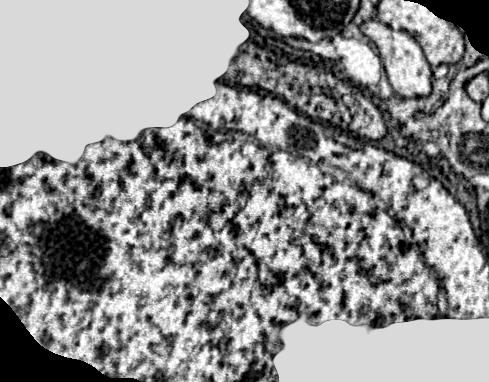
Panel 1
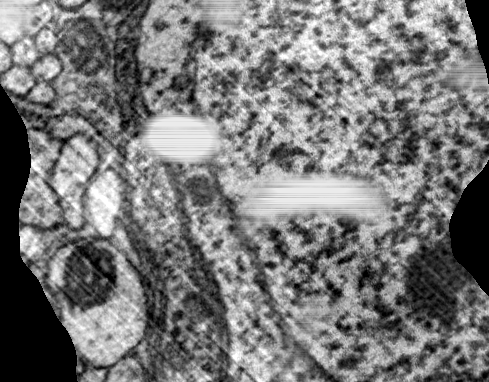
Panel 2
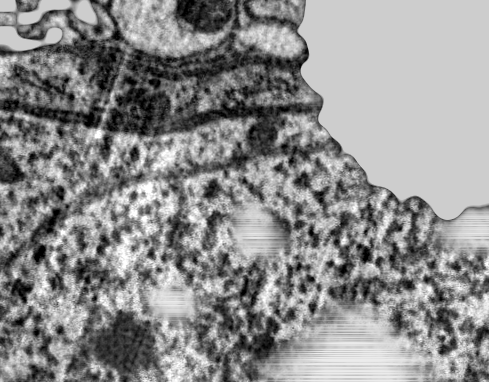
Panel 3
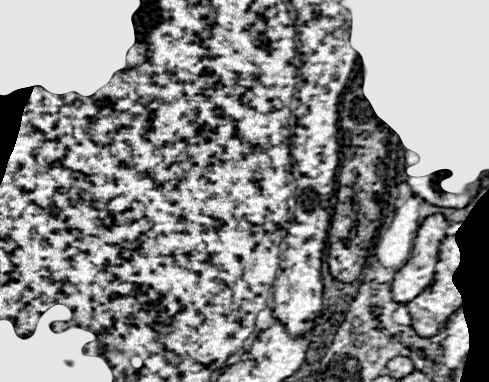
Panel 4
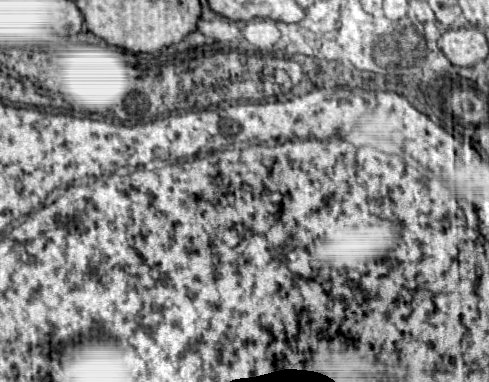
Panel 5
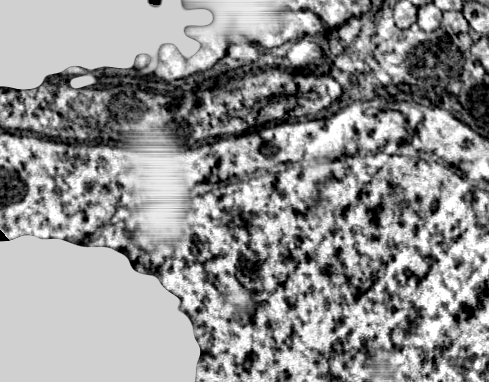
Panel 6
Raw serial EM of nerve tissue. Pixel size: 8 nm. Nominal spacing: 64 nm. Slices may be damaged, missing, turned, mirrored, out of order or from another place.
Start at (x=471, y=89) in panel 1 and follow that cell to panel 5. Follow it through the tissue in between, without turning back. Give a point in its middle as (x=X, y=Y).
(x=372, y=1)

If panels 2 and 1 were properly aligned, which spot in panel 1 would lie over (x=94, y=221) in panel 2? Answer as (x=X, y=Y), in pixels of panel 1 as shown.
(x=351, y=38)

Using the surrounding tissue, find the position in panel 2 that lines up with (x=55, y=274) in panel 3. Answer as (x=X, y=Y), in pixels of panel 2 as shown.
(x=380, y=364)

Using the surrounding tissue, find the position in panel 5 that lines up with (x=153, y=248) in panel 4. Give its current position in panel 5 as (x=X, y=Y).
(x=320, y=267)

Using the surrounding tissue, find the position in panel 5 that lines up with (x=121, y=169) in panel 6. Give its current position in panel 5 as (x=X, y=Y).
(x=79, y=137)

